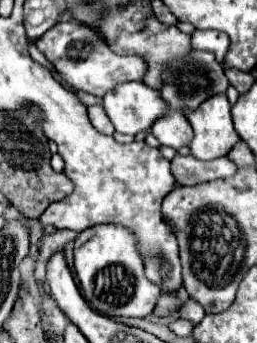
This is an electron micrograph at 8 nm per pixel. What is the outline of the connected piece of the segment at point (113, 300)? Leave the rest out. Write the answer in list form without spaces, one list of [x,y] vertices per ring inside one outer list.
[[[94,225],[76,237],[74,271],[92,309],[106,317],[146,317],[158,303],[160,287],[144,273],[136,235],[122,225]]]

